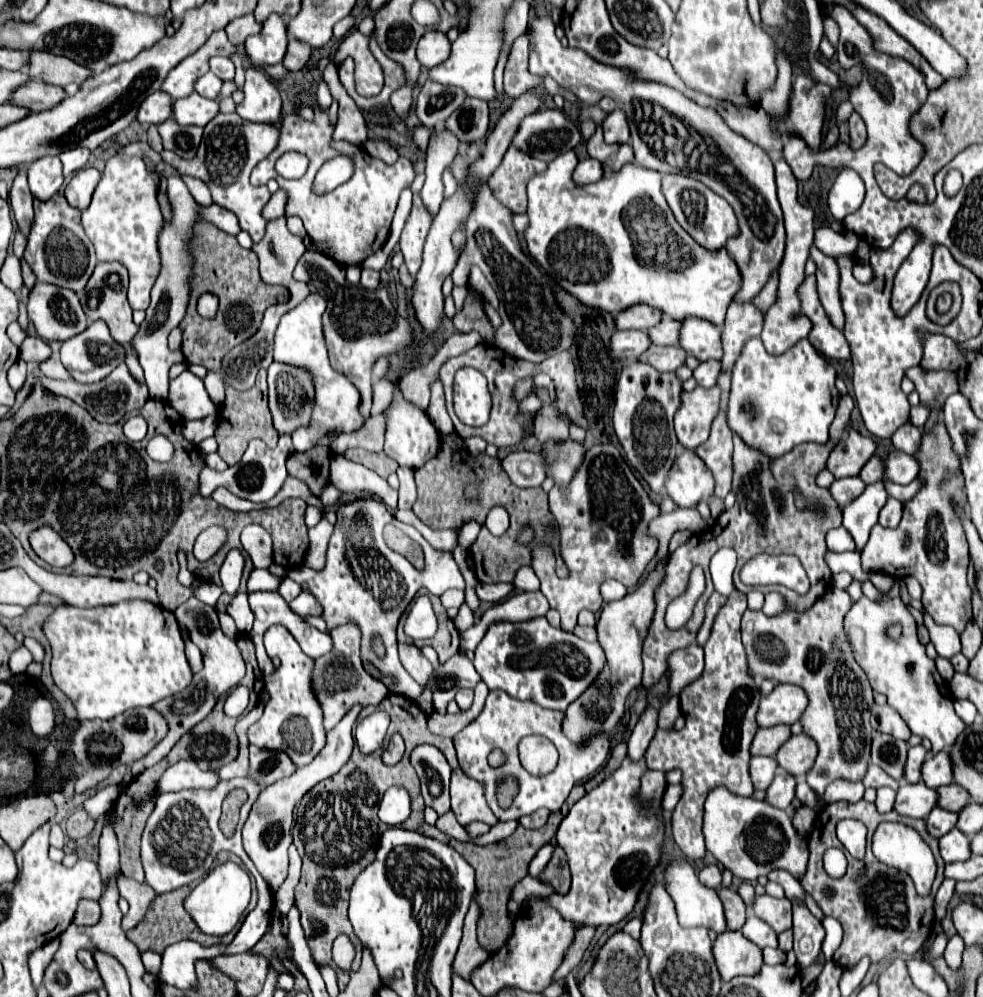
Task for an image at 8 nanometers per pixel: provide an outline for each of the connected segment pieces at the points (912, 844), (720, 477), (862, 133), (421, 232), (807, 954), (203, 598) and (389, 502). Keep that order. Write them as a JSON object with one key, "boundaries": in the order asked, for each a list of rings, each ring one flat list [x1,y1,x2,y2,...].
{"boundaries":[[[882,822,872,836,872,852,882,864,906,872,914,880,916,888,928,886,928,890,916,890,920,896,930,894,930,886,934,882,934,876,936,876,936,860,934,860,932,850,926,846,922,836,914,828,900,824,900,822]],[[724,394,722,398,722,404,720,404,722,410,712,424,710,438,694,450,714,474,714,480,716,480,714,492,718,498,724,498,730,492,730,480,732,480,732,430,726,424,724,400,728,400,728,394]],[[852,112,850,116,850,146,860,148,866,142,866,126,864,120,858,116,858,112]],[[414,194,412,210,408,214,408,220,406,220,406,226,404,226,402,238,400,238,400,250,404,254,404,262,406,262,412,278,416,278,416,274,420,270,422,248,424,248,424,240,426,240,432,220,434,220,434,216,428,214,420,194]],[[794,902,792,930,794,930,794,952,798,958,798,966,800,970,804,970,818,960,826,934,822,924,810,914,810,910,796,902]],[[210,582,200,584,200,586,194,590,194,596,196,596,200,602,208,604,208,606,216,606,220,594,222,594,222,588,218,588,216,584,210,584]],[[336,456,330,464,330,484,336,486,342,492,348,492,348,494,354,494,354,496,360,496,362,492,376,496,390,510,396,508,398,492,392,490,384,478,380,478,372,470,364,468,362,464,344,460,342,456]]]}

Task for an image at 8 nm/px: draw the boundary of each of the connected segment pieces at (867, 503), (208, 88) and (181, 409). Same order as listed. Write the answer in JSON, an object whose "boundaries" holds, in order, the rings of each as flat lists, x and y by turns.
{"boundaries":[[[880,480,876,484,868,484,866,490,842,510,844,512,842,526,854,538,856,552,864,548,872,526,878,522,878,512,886,504,886,500,888,500,888,492,884,480]],[[212,72,204,74,198,82,196,82,196,92,204,98,212,98,216,100,220,96,220,90,222,90,222,80,216,78]],[[188,370,170,380,168,402,186,422,202,420,216,414,216,404,210,400,204,382]]]}

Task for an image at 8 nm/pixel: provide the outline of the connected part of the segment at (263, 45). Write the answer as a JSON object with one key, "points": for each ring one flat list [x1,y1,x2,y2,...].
{"points":[[270,14,262,24,262,32,246,38,246,52,252,66,276,64,284,58,288,46,286,20,278,14]]}

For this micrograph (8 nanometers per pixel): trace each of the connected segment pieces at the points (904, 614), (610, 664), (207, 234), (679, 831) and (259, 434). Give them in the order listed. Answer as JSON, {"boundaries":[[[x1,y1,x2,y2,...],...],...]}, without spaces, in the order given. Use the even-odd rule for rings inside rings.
{"boundaries":[[[882,596,878,600,862,598,860,604,852,606,850,612,846,614,844,634,848,634,852,656,856,658,860,668,868,674,874,692,886,694,888,704,904,718,912,734,918,734,932,742,932,752,936,756,924,762,922,780,932,788,952,784,952,758,948,758,946,748,952,748,952,742,956,742,966,724,954,712,950,690,942,680,942,676,938,674,934,660,928,658,926,648,918,642,916,622,902,604,902,600,890,596],[892,622,900,622,904,626,904,634,898,642,884,636,884,628]],[[668,558,664,564,656,566,632,594,626,594,622,600,602,606,602,614,596,628,598,628,598,642,606,652,606,668,600,674,598,682,590,690,586,690,576,702,572,702,572,706,568,706,566,710,564,732,572,742,582,742,584,738,588,738,588,734,592,736,596,732,610,732,624,714,626,696,634,686,640,686,642,680,640,650,644,638,648,636,652,614,656,612,654,590,658,590,660,582,664,582,666,564]],[[200,222,196,226,194,246,196,266,192,280,192,298,186,318,180,322,182,352,188,364,200,364,206,370,216,372,220,370,226,352,256,334,266,308,276,304,280,298,290,298,290,294,284,286,266,286,258,274,256,254,252,250,242,250,234,236,218,230,216,226],[202,292,214,292,220,298,220,308,214,320,202,320,196,312,196,300]],[[734,590,726,606,714,620,710,640,704,646,706,668,698,680,680,692,680,708,686,718,682,730,658,730,650,748,646,750,646,764,650,770,680,768,684,778,684,794,672,814,672,832,678,848,688,862,700,862,706,856,702,836,702,806,710,790,716,786,728,788,738,796,752,796,754,786,750,780,750,744,756,736,758,722,756,710,762,698,760,684,748,670,744,644,740,638,740,620,746,612,746,596],[746,706,746,710,744,710]],[[258,374,256,386,246,390,246,392,238,392,238,390,226,386,226,400,218,410,218,428,216,428,214,438,218,442,218,454,228,466,240,462,248,442,254,440,254,438,264,440,268,448,276,446,278,434,276,434,276,428,272,426,272,414,270,414,270,408,268,408,266,374]]]}

